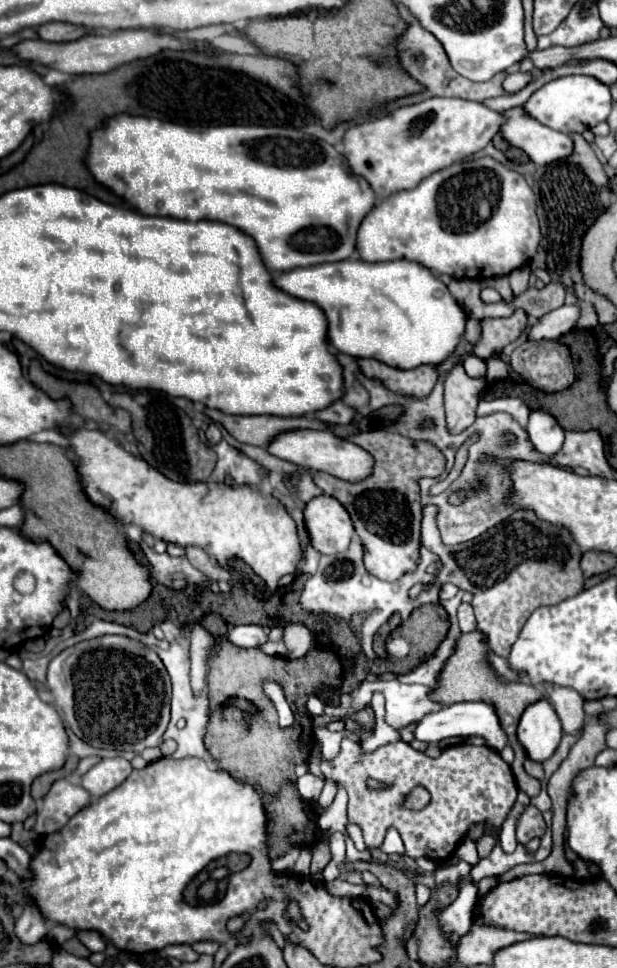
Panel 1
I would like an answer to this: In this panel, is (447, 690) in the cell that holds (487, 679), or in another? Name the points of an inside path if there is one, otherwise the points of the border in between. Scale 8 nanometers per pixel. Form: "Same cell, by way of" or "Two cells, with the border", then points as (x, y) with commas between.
Same cell, by way of (467, 684)

